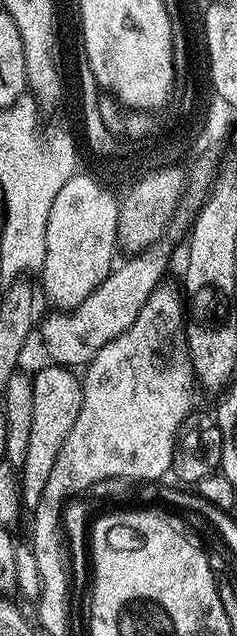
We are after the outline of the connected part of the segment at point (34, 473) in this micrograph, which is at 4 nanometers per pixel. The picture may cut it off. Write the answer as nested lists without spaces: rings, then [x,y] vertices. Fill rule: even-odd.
[[[48,366],[39,373],[34,373],[33,388],[33,426],[30,431],[28,454],[21,469],[21,493],[23,503],[33,510],[41,498],[41,490],[45,490],[45,481],[53,470],[53,462],[57,462],[57,454],[61,454],[61,446],[65,438],[69,438],[69,430],[73,430],[73,422],[77,422],[77,414],[81,414],[83,401],[83,385],[80,377],[72,369],[60,366]]]

